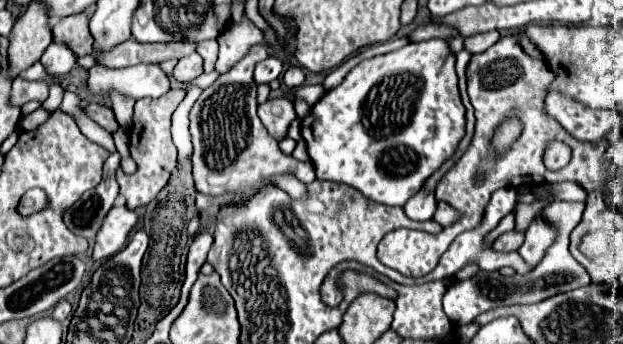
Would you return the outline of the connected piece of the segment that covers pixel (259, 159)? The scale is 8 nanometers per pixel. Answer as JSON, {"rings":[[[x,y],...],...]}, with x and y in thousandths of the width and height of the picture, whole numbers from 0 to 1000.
{"rings":[[[416,128],[409,140],[403,140],[387,180],[380,180],[368,209],[355,215],[335,256],[329,256],[323,267],[323,279],[316,285],[313,308],[307,314],[307,395],[310,395],[310,523],[313,523],[313,547],[316,558],[326,558],[332,570],[361,570],[371,564],[374,581],[361,587],[361,599],[368,593],[387,593],[403,581],[406,570],[413,570],[413,558],[419,558],[422,547],[435,541],[432,517],[448,512],[448,506],[470,506],[477,523],[499,535],[506,523],[506,488],[502,477],[493,471],[480,471],[477,459],[454,448],[448,436],[448,419],[441,401],[435,401],[425,378],[425,366],[419,360],[416,337],[413,337],[413,291],[409,291],[409,238],[406,238],[406,198],[416,174],[425,174],[432,163],[432,140],[429,128]]]}

